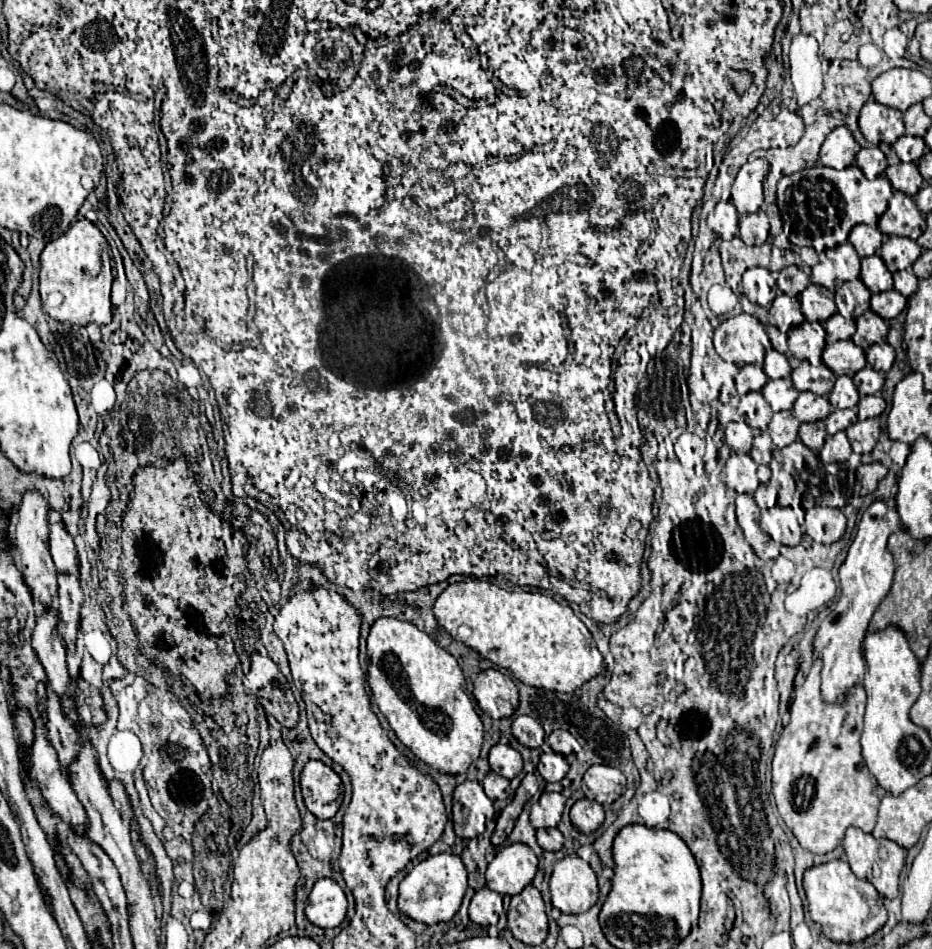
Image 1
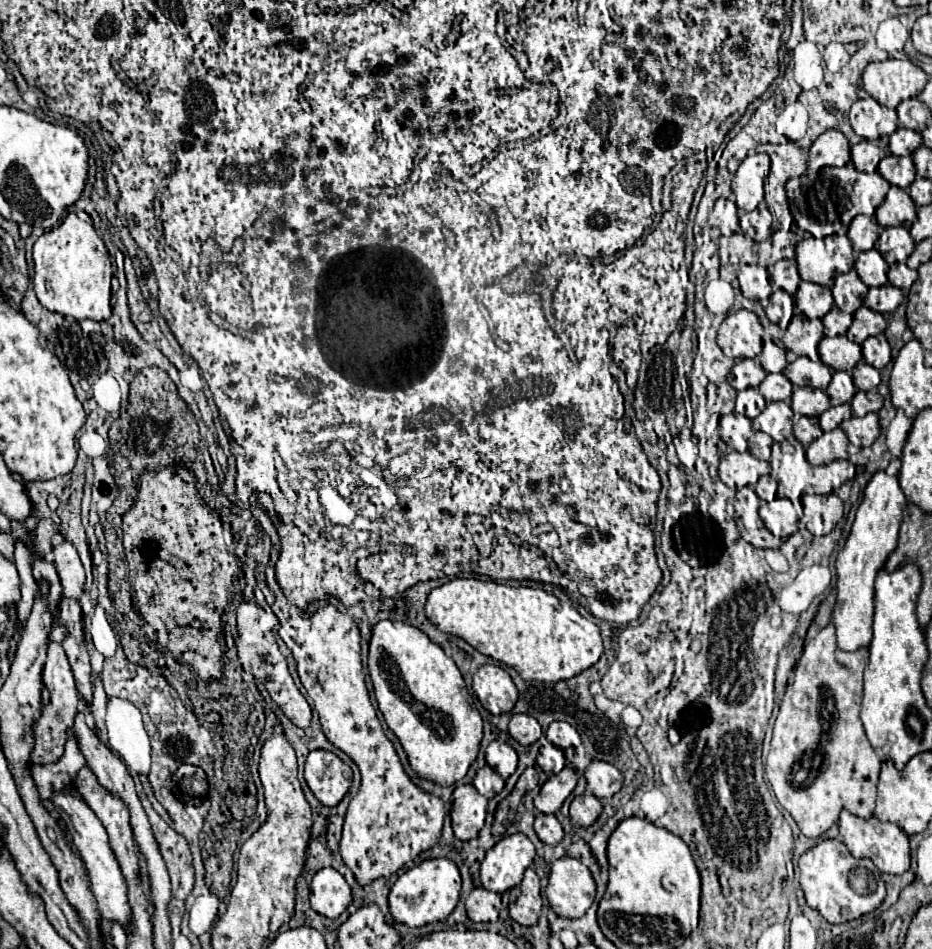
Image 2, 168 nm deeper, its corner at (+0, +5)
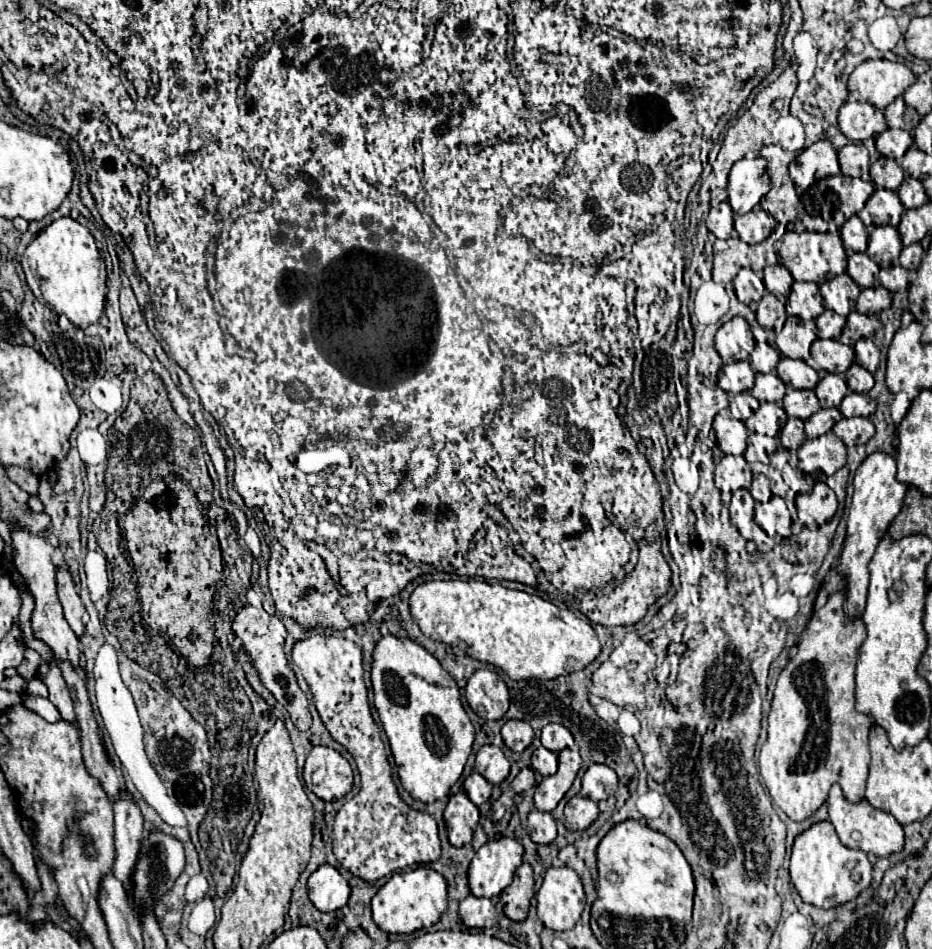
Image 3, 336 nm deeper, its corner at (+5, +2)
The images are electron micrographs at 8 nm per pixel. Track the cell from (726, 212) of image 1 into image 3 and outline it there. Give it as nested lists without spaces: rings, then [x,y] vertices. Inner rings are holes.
[[[727,201],[719,203],[717,207],[711,207],[707,215],[707,229],[717,237],[717,239],[729,239],[733,233],[733,209],[729,207]]]

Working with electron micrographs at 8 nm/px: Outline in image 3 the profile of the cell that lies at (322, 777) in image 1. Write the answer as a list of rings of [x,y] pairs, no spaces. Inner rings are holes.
[[[313,747],[307,755],[303,779],[309,791],[323,801],[345,797],[353,789],[353,769],[345,757],[331,747]]]

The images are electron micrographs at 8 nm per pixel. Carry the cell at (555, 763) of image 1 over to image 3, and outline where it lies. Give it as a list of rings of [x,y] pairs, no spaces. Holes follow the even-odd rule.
[[[537,747],[531,757],[531,767],[537,769],[543,777],[553,775],[557,771],[557,753],[553,753],[545,747]]]

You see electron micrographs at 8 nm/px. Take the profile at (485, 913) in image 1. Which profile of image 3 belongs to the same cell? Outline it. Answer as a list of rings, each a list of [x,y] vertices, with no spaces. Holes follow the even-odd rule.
[[[469,895],[461,901],[459,907],[459,915],[463,919],[463,923],[467,927],[475,927],[475,929],[483,929],[483,927],[493,927],[497,923],[497,913],[495,913],[495,905],[491,899],[485,897],[475,897]]]

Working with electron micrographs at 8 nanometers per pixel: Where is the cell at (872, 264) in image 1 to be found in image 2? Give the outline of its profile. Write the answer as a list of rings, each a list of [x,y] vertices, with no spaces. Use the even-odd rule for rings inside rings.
[[[876,248],[860,252],[856,258],[856,264],[854,264],[854,270],[858,272],[860,280],[866,286],[884,286],[888,282],[888,278],[886,278],[888,264]]]

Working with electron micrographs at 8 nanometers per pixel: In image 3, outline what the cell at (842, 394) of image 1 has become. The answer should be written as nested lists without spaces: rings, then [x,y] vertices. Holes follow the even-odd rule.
[[[825,373],[815,387],[815,395],[817,395],[821,407],[839,407],[841,399],[847,393],[849,393],[849,387],[845,383],[845,377],[835,375],[835,373]]]

